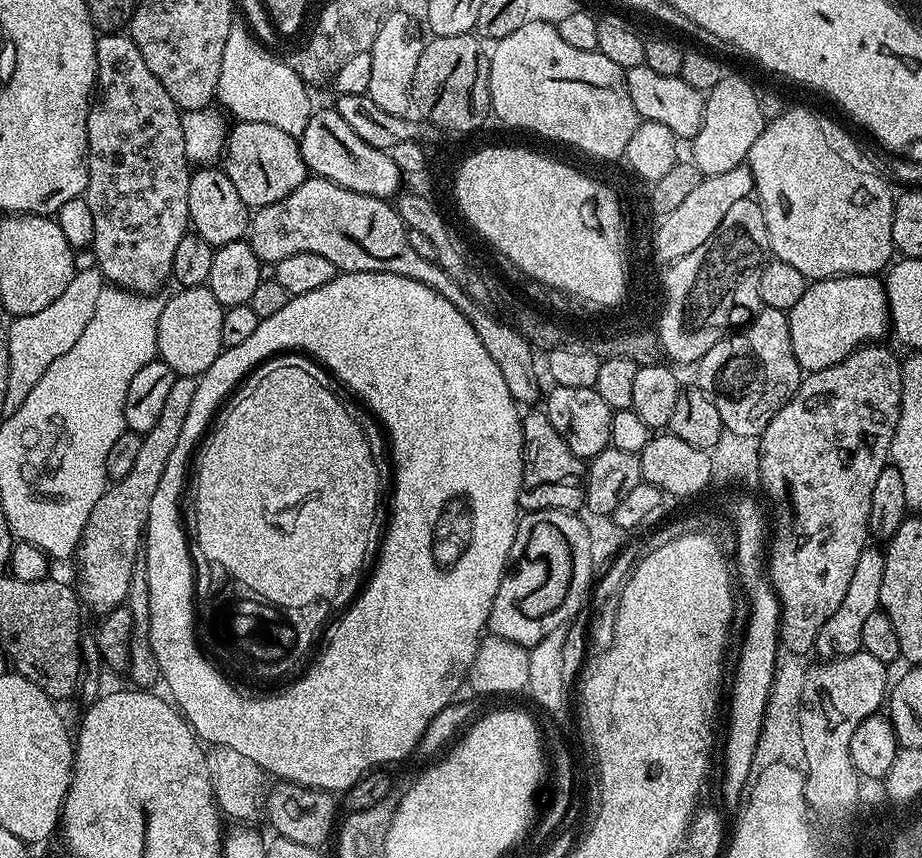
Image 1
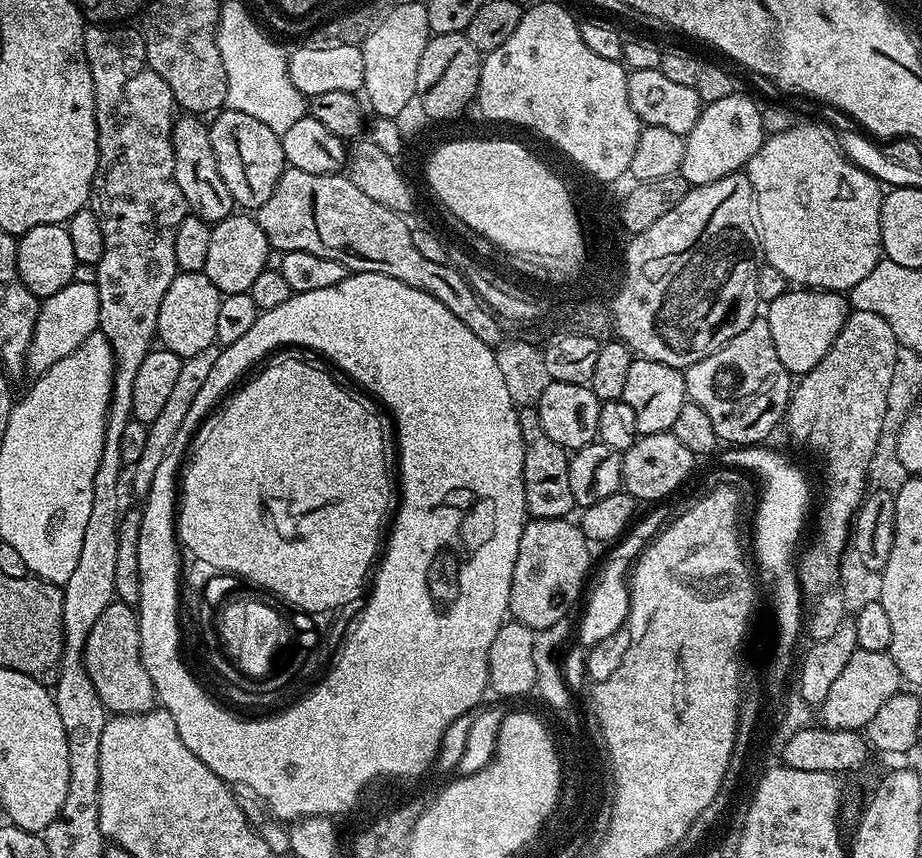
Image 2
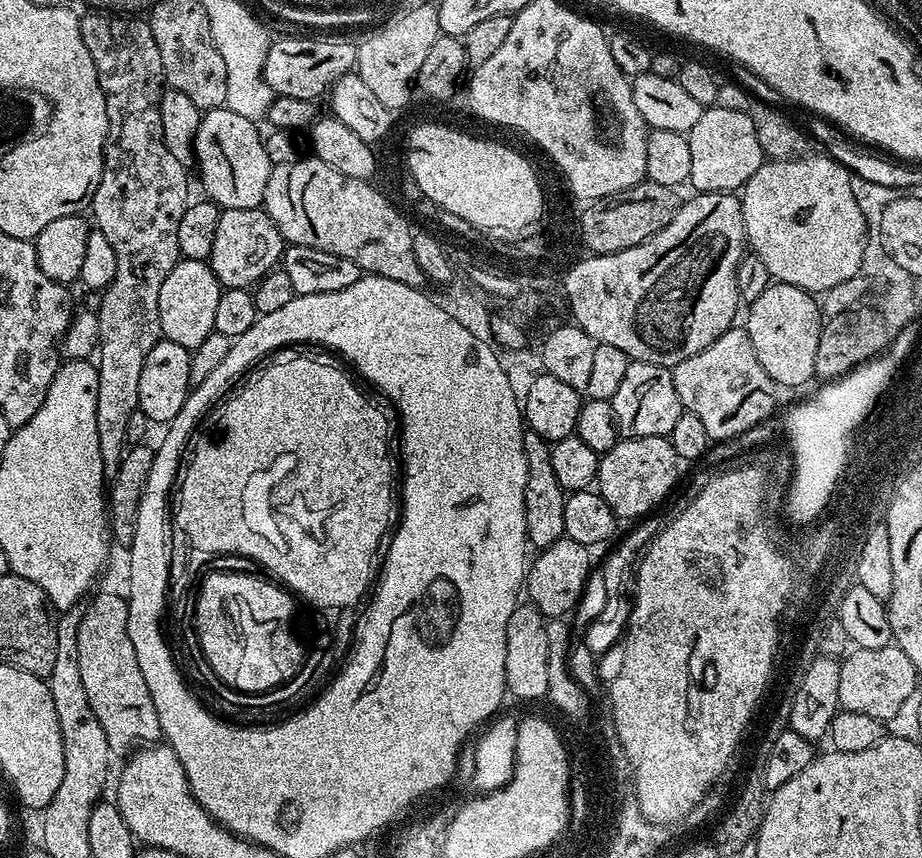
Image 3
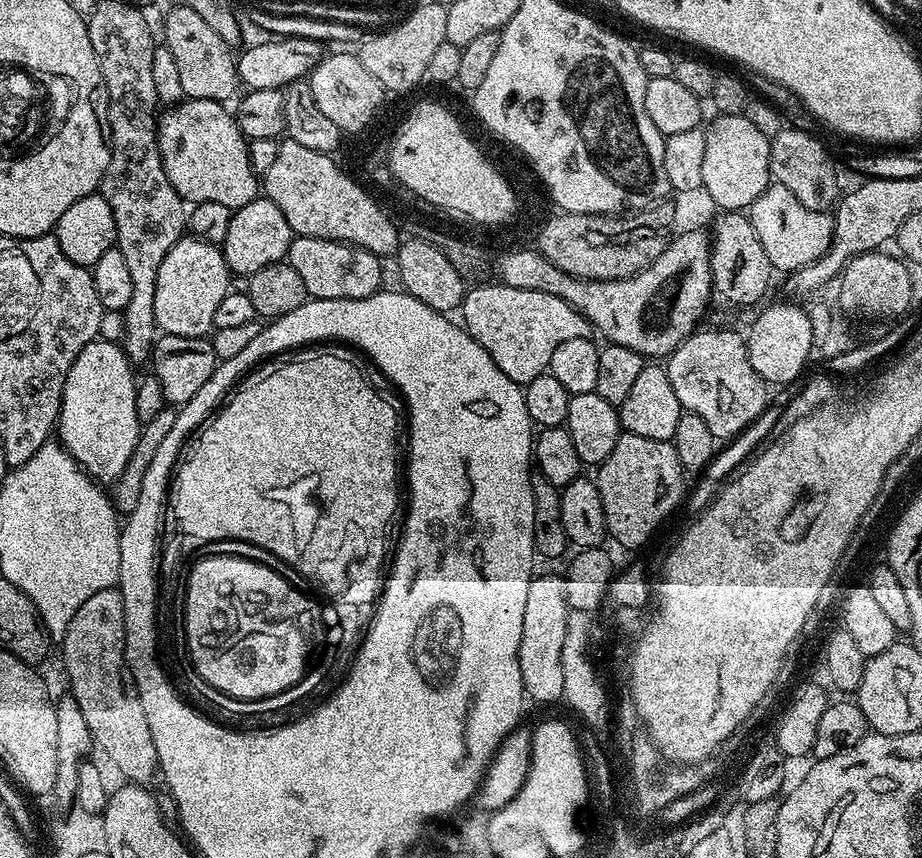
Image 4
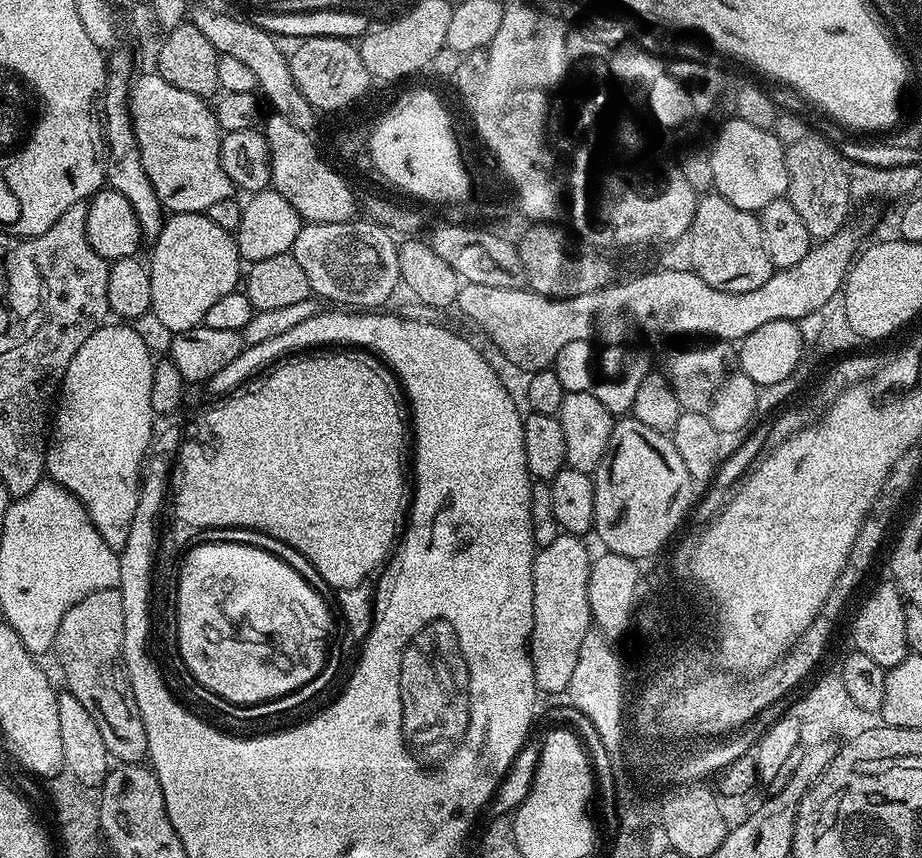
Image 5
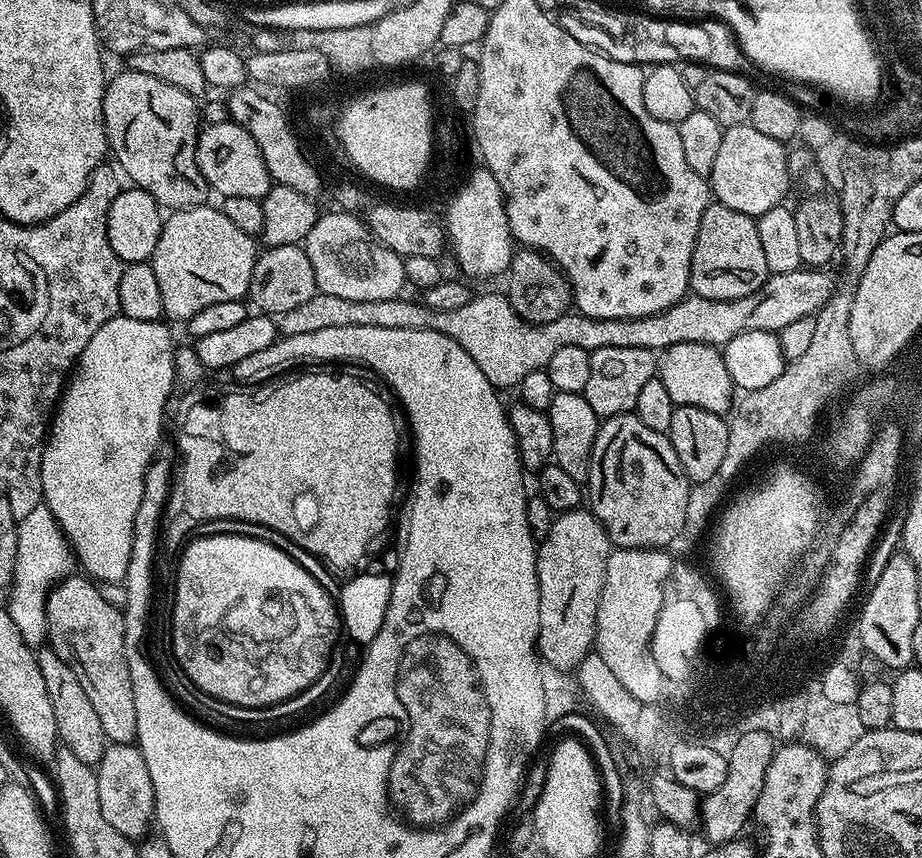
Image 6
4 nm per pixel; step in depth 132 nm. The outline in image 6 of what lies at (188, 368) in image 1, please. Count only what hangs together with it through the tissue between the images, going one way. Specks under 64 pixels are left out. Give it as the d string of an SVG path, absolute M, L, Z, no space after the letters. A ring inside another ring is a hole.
M208 207L177 208L169 211L162 226L162 234L158 238L158 246L152 255L150 263L154 270L154 278L158 278L159 293L162 294L162 310L169 321L180 320L180 322L186 322L190 318L194 318L194 314L198 314L198 310L212 305L213 302L234 302L235 300L244 300L247 297L248 287L250 286L250 274L254 274L254 262L258 255L257 241L250 234L244 233L243 230L238 230L238 226L234 226L234 222L230 222L230 218L226 218L226 214L222 214L219 207Z

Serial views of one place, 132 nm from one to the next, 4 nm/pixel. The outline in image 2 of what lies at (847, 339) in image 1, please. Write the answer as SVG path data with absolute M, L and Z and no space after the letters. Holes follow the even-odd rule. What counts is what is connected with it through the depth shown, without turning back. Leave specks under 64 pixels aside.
M789 290L767 301L766 308L770 338L774 338L778 362L782 362L788 373L796 378L814 370L814 366L822 362L850 311L849 301L841 293L827 290Z

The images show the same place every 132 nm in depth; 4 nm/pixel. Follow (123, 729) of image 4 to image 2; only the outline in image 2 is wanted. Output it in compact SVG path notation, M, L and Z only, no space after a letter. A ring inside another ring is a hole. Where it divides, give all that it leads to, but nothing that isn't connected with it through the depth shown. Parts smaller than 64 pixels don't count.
M113 602L102 610L98 622L90 629L84 646L84 665L98 698L109 713L117 716L151 712L158 701L154 682L146 674L146 666L140 653L140 618L137 609L130 604Z

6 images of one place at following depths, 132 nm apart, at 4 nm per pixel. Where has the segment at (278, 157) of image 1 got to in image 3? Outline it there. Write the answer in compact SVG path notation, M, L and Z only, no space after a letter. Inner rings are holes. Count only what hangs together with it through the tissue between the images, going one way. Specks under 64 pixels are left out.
M226 106L207 109L201 115L194 149L194 164L195 167L200 167L200 184L204 187L203 195L220 205L221 209L246 210L261 207L264 203L266 182L270 182L270 174L274 165L266 154L264 136L256 128L259 128L257 121L242 118L242 114L234 114L234 110L230 110Z

